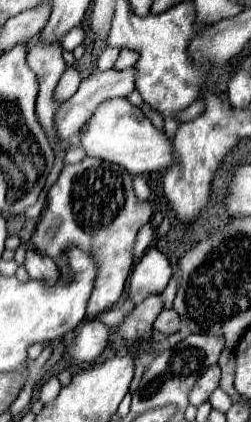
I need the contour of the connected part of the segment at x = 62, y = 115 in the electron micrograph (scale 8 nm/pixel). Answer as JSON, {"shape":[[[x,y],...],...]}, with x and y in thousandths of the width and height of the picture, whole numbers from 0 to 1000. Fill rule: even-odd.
{"shape":[[[530,159],[522,164],[498,164],[498,168],[466,168],[466,164],[434,164],[434,168],[410,168],[410,173],[402,168],[378,168],[363,182],[347,182],[339,192],[323,192],[307,220],[283,235],[267,235],[259,244],[243,244],[243,254],[235,254],[235,263],[227,263],[219,282],[211,282],[211,301],[227,310],[227,329],[267,334],[267,329],[299,325],[323,310],[323,301],[339,296],[339,287],[355,282],[363,263],[394,244],[410,244],[418,235],[514,230],[538,216],[538,173],[546,168]]]}

